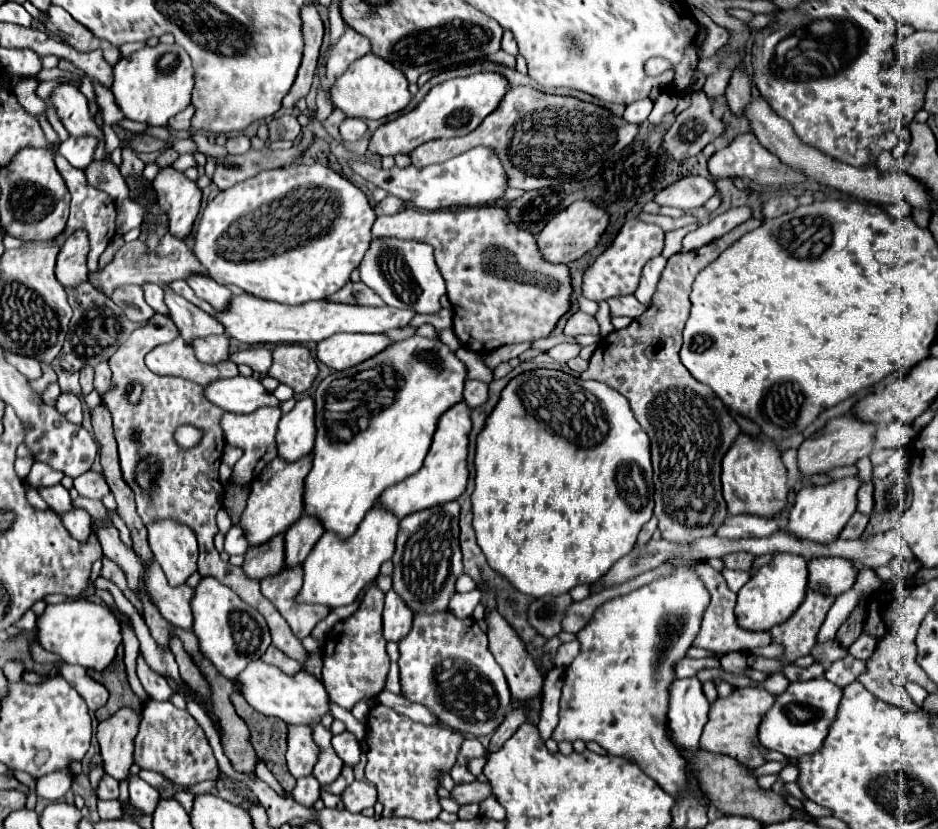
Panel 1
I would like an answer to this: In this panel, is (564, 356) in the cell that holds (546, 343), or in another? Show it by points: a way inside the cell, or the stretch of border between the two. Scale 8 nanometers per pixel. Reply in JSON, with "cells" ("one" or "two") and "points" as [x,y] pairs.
{"cells":"two","points":[[548,350],[557,346],[557,344],[575,344],[578,342]]}

